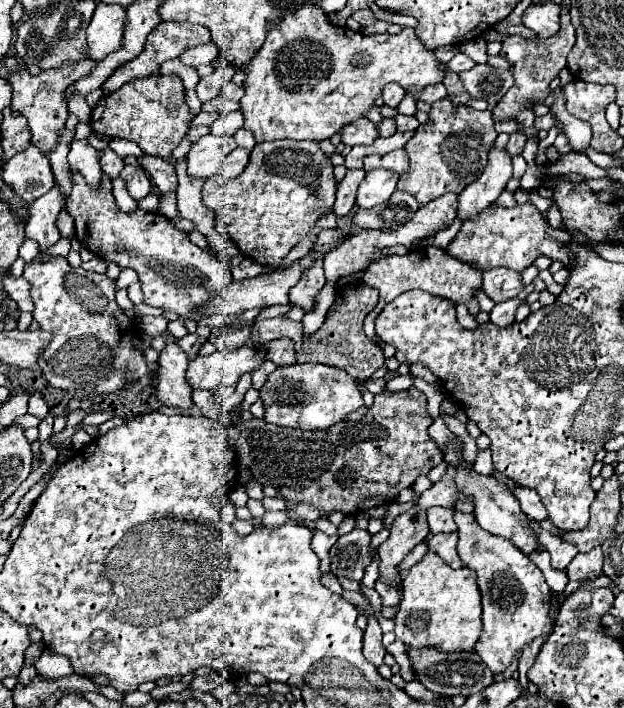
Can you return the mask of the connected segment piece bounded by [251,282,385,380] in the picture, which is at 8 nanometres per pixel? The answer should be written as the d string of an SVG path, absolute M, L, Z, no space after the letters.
M349 282L347 288L337 290L335 302L327 312L327 318L323 326L309 338L303 338L303 330L299 322L291 322L283 316L279 318L269 318L253 324L253 334L251 342L269 342L275 338L291 338L295 342L297 350L297 362L321 362L327 366L343 368L347 374L351 374L355 380L367 380L377 368L385 364L383 350L377 348L375 342L371 342L365 332L363 332L363 318L377 306L379 302L379 292L363 282Z

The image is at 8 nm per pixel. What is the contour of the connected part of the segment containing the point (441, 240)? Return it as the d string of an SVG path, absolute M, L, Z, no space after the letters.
M460 220L453 221L453 224L447 229L438 232L437 234L430 236L426 239L427 246L435 246L441 249L446 249L451 240L455 238L456 234L461 229L462 222Z

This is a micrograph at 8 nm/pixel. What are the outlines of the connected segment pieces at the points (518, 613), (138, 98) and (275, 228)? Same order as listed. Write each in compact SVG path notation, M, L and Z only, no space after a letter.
M453 510L459 544L457 552L467 568L475 568L477 584L483 596L483 632L475 644L475 652L491 668L493 674L503 672L515 654L539 636L551 634L553 620L549 618L551 590L541 570L509 540L485 532L473 514Z
M149 76L141 80L131 80L121 86L121 90L107 94L91 110L91 128L95 134L105 138L125 138L135 144L145 154L167 158L173 148L187 134L187 124L193 118L185 104L185 88L177 76Z
M271 140L271 142L259 142L255 144L251 152L251 160L245 168L245 172L237 178L221 178L211 176L205 180L203 192L201 192L203 204L215 214L217 230L231 238L245 256L253 258L259 264L267 266L279 266L287 258L289 250L301 242L309 232L315 228L317 220L331 212L335 204L335 176L333 176L333 164L329 156L319 148L317 140Z

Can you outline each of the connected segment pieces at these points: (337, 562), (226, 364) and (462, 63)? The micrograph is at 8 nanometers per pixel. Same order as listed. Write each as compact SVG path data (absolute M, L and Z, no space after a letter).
M351 530L345 536L339 536L337 544L329 550L331 572L349 580L361 582L365 568L371 564L369 554L371 534L367 530Z
M241 346L241 348L231 350L231 352L213 352L209 356L197 356L195 360L189 362L187 382L195 390L211 390L211 392L215 392L219 386L235 384L245 372L253 372L263 360L265 360L265 348L253 350L249 346Z
M457 52L451 60L449 60L449 64L447 64L447 68L451 70L451 72L463 72L463 70L469 70L469 68L473 68L475 66L475 62L467 56L467 54L463 54L463 52Z

